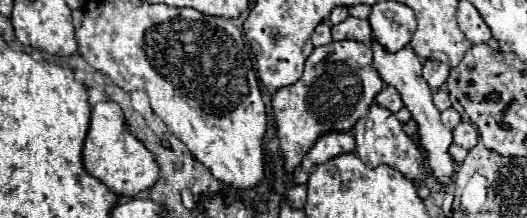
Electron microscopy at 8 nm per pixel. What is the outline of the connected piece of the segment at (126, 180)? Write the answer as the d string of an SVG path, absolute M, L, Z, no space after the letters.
M102 101L94 105L90 131L82 155L86 171L100 179L108 189L112 189L120 197L136 197L140 191L150 189L160 177L160 167L156 163L154 153L150 153L146 145L130 133L130 129L126 127L124 113L114 101Z

